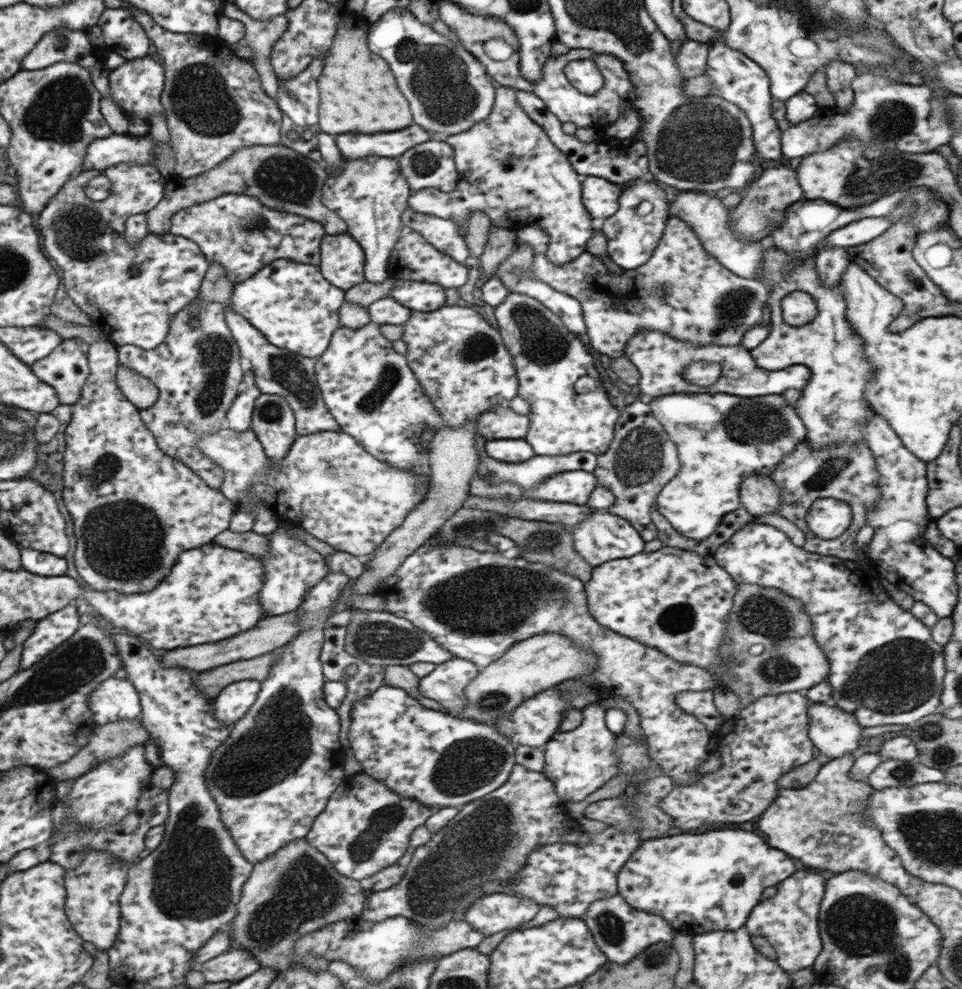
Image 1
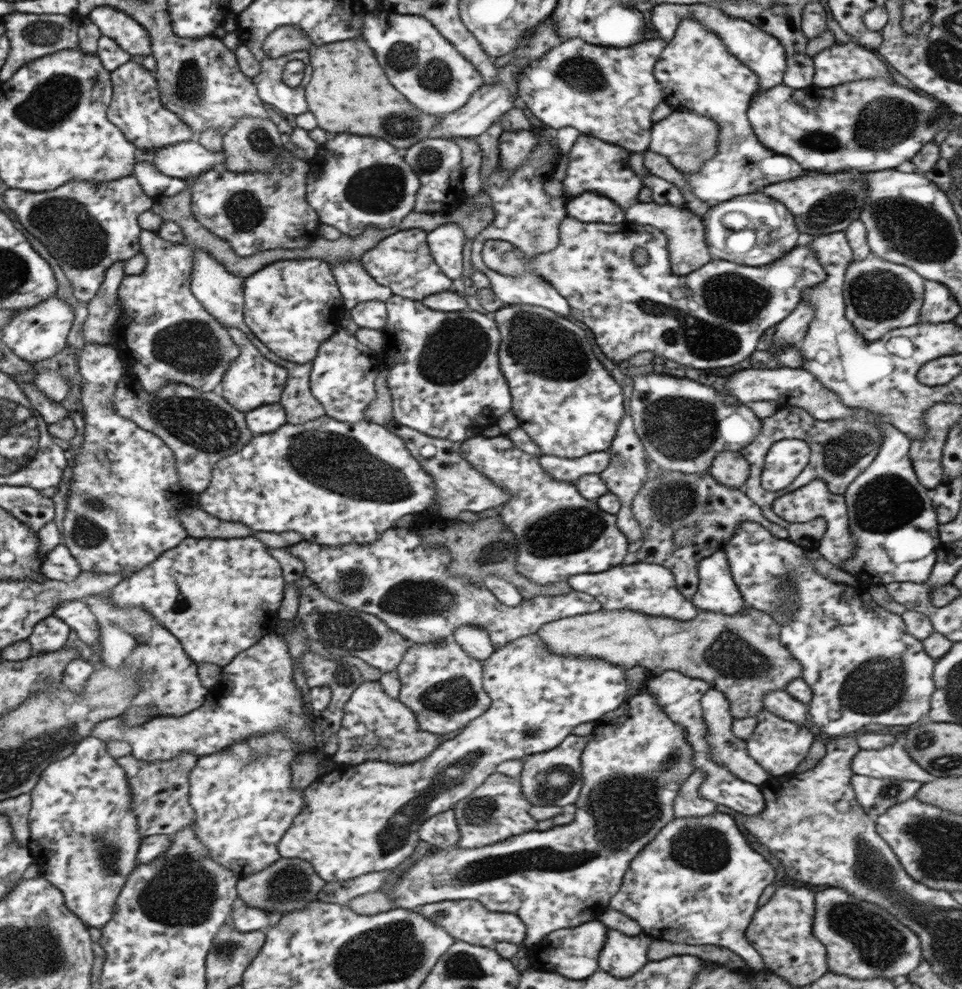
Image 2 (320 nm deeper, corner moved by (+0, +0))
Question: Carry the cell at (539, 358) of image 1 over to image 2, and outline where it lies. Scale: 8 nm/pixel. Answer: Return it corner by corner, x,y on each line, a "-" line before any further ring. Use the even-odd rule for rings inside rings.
527,304
505,305
503,308
497,309
491,316
499,331
498,365
509,387
511,397
510,411
514,414
518,422
517,426
522,428
525,434
528,434
529,438
537,444
541,454
561,458
577,458
590,452
607,451
615,436
618,424
625,414
623,404
621,403
621,388
615,384
615,381
611,380
611,375
607,373
607,370
603,368
601,363
593,355
591,345
587,342
584,331
577,327
576,323
571,323
565,317
559,316
545,308
533,307

